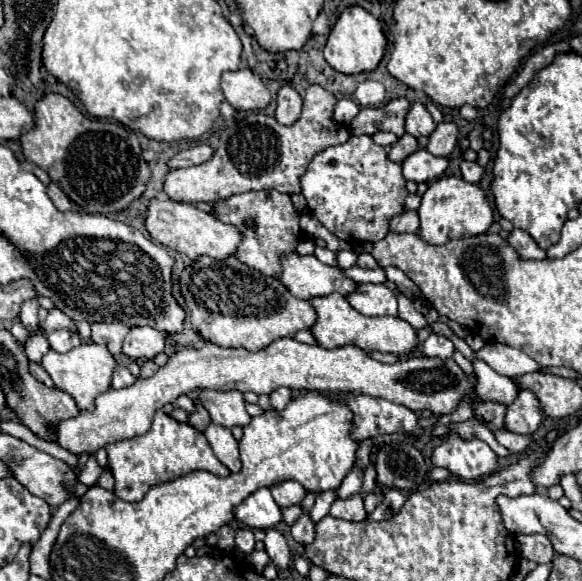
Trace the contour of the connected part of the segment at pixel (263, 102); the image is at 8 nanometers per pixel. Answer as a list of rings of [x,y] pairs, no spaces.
[[[250,68],[224,72],[222,92],[236,110],[262,110],[272,102],[268,88]]]

